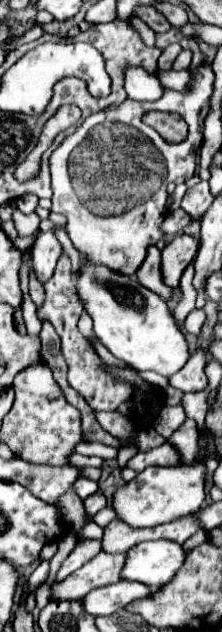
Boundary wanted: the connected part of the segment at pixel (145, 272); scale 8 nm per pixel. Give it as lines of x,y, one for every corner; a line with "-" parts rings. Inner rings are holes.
151,245
147,249
147,257
145,257
145,261
141,263
141,267
139,267
139,271
135,275
137,275
141,285
151,289
159,297
163,297
163,299
171,297
171,287
167,287
161,281
161,251
155,245

